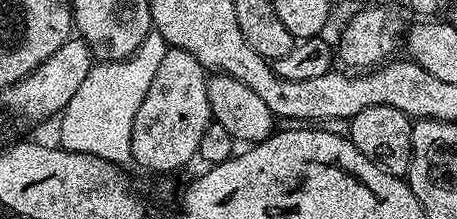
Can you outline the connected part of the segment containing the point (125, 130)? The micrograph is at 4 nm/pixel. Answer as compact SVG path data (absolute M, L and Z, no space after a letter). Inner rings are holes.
M153 30L133 56L127 56L125 60L93 63L90 74L86 74L82 86L78 86L74 98L70 98L63 112L59 113L59 147L66 152L97 156L117 166L131 165L134 116L138 114L138 108L142 106L142 100L146 98L146 92L154 82L154 74L158 74L158 66L162 58L166 58L169 47Z

